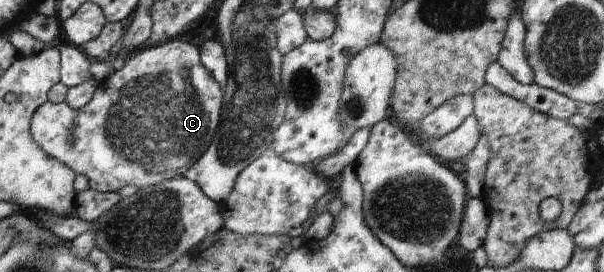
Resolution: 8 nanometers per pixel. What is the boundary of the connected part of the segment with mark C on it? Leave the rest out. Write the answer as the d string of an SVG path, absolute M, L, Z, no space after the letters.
M183 36L167 41L161 45L150 46L144 49L139 49L135 55L119 65L114 73L106 80L98 83L96 90L93 92L93 97L85 107L81 109L73 109L67 105L67 102L52 104L45 102L33 114L30 123L30 132L33 141L51 157L58 159L64 163L75 175L82 175L88 179L89 188L98 192L117 192L123 189L125 185L135 185L135 187L149 187L161 183L165 180L180 178L187 169L194 167L195 162L203 155L203 152L210 146L215 132L217 131L218 121L221 119L221 110L223 107L223 94L220 85L211 77L211 74L203 67L200 60L200 48L187 41L183 41Z

